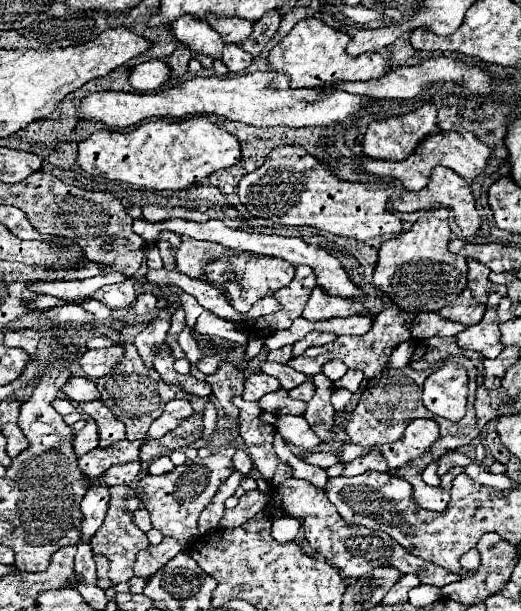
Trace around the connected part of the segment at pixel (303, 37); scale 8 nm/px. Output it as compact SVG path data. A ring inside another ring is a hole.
M302 19L280 43L270 49L268 63L274 71L290 77L292 89L320 87L328 81L368 81L378 79L378 75L388 71L386 59L380 53L362 53L358 57L350 57L346 53L348 41L350 37L346 33L328 27L320 19Z

